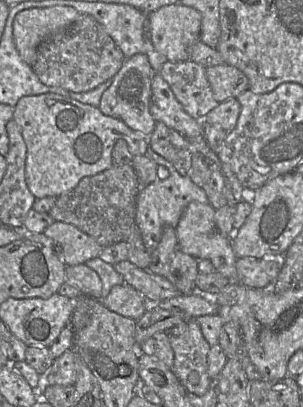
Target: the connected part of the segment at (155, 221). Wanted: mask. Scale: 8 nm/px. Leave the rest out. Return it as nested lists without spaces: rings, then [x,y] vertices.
[[[149,146],[146,156],[154,160],[158,166],[164,166],[168,170],[165,179],[158,179],[148,185],[142,185],[137,194],[135,225],[140,230],[144,246],[151,254],[158,246],[164,227],[176,228],[183,211],[191,202],[209,203],[206,193],[197,186],[188,176],[182,176],[173,165],[155,153]]]

